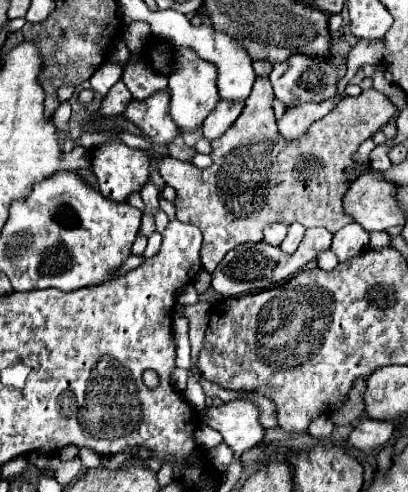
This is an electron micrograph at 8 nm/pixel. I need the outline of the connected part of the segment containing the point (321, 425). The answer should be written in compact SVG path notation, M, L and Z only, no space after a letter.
M322 413L316 419L312 419L312 423L308 427L310 435L314 435L314 437L328 437L332 433L332 429L334 429L334 425L332 425L328 413Z

